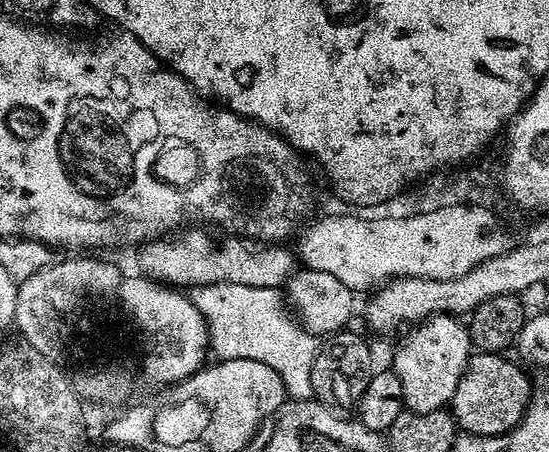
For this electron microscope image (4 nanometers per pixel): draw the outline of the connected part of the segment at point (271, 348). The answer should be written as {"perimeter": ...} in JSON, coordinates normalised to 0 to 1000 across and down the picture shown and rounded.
{"perimeter":[[[386,628],[362,635],[350,655],[357,686],[375,706],[383,732],[384,781],[397,796],[459,792],[495,810],[521,856],[523,878],[563,885],[568,863],[568,801],[583,768],[581,746],[557,732],[525,688],[523,666],[506,637],[474,633]]]}

